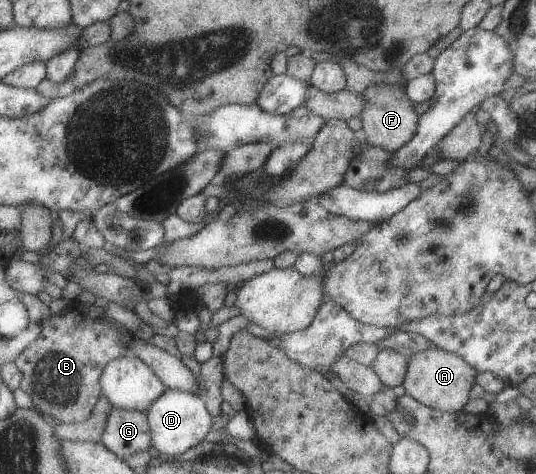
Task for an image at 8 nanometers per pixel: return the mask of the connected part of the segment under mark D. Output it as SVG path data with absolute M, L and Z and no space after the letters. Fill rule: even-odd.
M167 389L151 406L147 413L153 436L152 446L162 456L172 458L201 444L203 438L211 432L214 416L209 414L205 398L191 391Z

